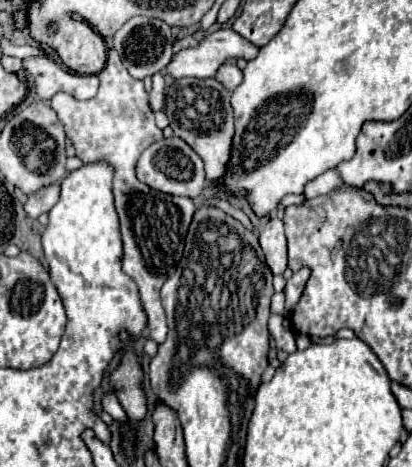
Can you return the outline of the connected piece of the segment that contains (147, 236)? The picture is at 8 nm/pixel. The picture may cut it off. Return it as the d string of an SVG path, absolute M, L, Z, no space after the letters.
M114 48L108 52L106 68L98 74L98 78L100 78L100 88L98 88L98 94L92 100L80 102L80 100L76 100L72 96L66 96L64 92L58 92L54 98L50 98L50 104L56 110L60 122L64 124L66 136L72 140L72 144L76 148L76 156L84 164L96 162L96 160L110 160L114 170L116 170L114 172L114 188L112 190L114 190L114 198L116 198L116 212L120 216L120 230L122 230L122 242L124 242L124 260L122 260L124 266L122 268L138 284L140 302L142 302L142 308L144 308L146 318L148 318L150 336L160 344L160 342L164 342L166 332L168 332L166 314L164 314L164 308L162 308L162 302L160 302L160 288L166 282L166 278L176 270L176 264L182 258L184 238L186 238L186 232L188 232L190 222L194 218L196 206L194 206L194 202L190 198L180 198L180 196L170 196L170 194L164 194L164 192L156 192L156 190L148 188L146 184L142 184L136 178L134 168L136 168L138 156L152 142L158 142L158 140L164 138L162 130L154 122L154 112L152 112L150 104L148 104L148 92L144 90L144 82L136 80L136 78L132 78L128 74L128 70L122 66L120 56L114 52Z

